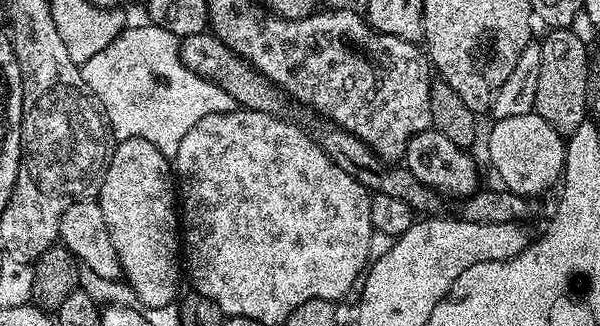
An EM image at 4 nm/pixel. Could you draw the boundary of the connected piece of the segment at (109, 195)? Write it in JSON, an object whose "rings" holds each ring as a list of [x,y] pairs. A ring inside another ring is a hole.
{"rings":[[[145,137],[120,139],[119,144],[112,147],[99,201],[111,244],[115,244],[115,252],[119,254],[122,275],[128,289],[135,292],[138,303],[145,308],[174,305],[182,289],[183,266],[179,261],[179,194],[175,189],[175,174],[170,159],[165,158],[163,152],[159,152],[159,148],[155,148]]]}

